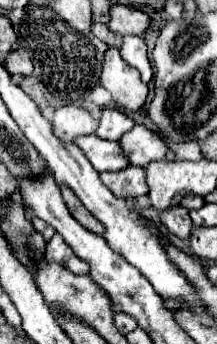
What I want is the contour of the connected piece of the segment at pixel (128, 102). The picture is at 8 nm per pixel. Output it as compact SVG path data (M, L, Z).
M108 48L104 54L100 84L112 94L114 102L128 112L136 112L148 98L148 86L142 82L136 68L128 66L118 48Z

